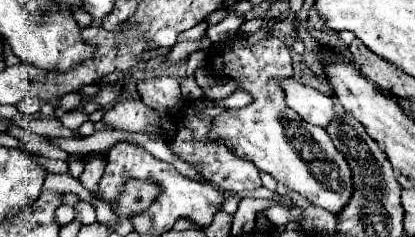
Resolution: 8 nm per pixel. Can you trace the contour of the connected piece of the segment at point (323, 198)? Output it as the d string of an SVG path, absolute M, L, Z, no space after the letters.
M236 34L210 52L210 72L218 80L236 82L238 90L252 96L252 104L244 108L228 108L214 116L208 138L234 150L242 160L254 162L258 170L272 174L276 182L288 190L300 192L314 206L338 214L352 196L350 168L324 128L300 120L300 116L288 108L284 90L280 90L280 80L294 78L292 56L286 42L268 36L256 44L248 44L244 36Z

